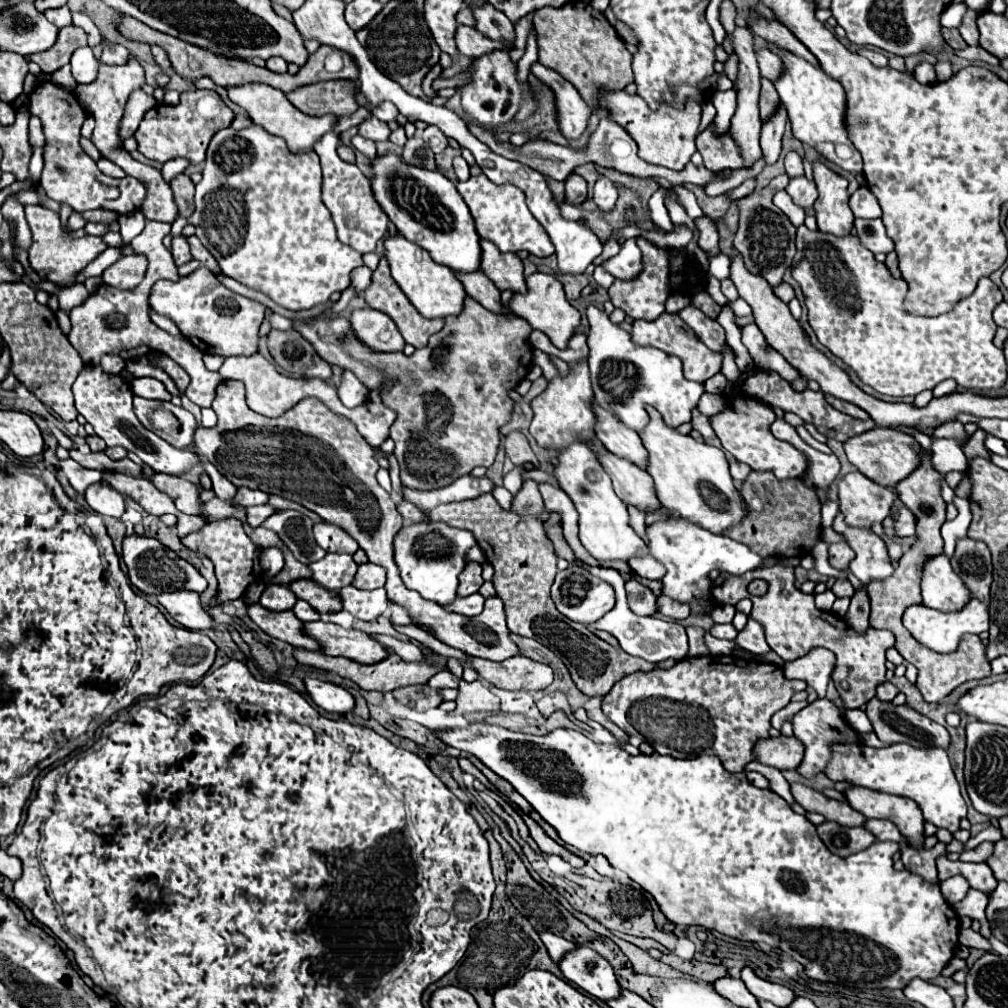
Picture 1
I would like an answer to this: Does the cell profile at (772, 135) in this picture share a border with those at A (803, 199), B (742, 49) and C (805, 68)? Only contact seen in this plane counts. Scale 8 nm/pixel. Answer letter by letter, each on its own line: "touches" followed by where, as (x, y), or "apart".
A: apart
B: touches (759, 140)
C: touches (785, 110)

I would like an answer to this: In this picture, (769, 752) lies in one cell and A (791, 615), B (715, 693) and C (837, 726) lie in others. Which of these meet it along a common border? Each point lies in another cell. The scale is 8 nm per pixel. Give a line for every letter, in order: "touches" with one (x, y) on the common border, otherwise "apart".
A: apart
B: touches (756, 744)
C: touches (804, 749)

